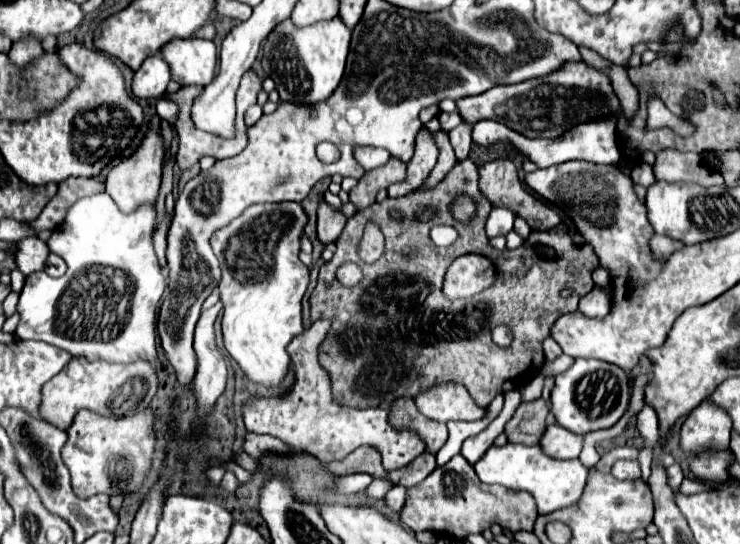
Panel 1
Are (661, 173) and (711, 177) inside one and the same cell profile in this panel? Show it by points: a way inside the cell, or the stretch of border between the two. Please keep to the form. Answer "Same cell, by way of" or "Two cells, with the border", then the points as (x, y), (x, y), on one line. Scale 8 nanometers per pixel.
Same cell, by way of (687, 175)

